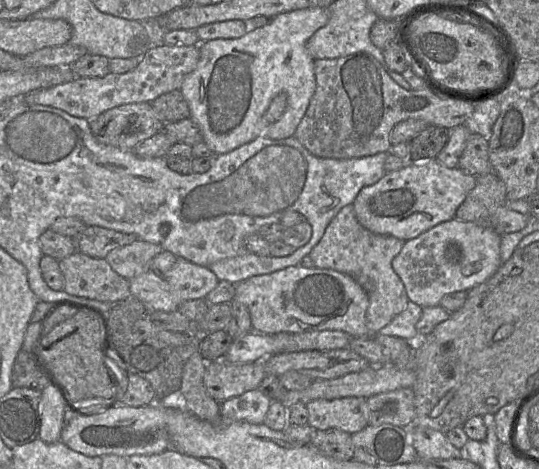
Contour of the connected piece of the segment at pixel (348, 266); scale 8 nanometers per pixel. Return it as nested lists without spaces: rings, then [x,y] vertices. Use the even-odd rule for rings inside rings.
[[[352,204],[344,206],[330,221],[320,241],[310,251],[317,268],[332,269],[352,277],[367,293],[369,306],[366,325],[371,333],[379,333],[400,314],[409,298],[405,286],[392,267],[392,261],[405,241],[392,235],[378,235],[362,226]]]

